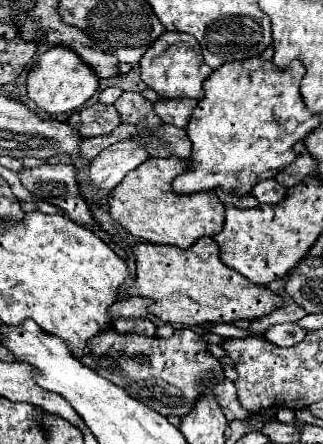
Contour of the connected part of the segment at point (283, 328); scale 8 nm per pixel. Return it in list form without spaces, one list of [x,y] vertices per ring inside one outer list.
[[[283,323],[283,325],[269,327],[269,331],[265,333],[265,339],[279,347],[293,347],[295,343],[303,341],[305,335],[307,335],[307,331],[303,331],[301,327],[297,327],[293,323]]]

